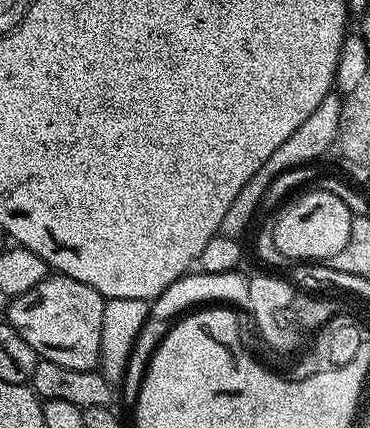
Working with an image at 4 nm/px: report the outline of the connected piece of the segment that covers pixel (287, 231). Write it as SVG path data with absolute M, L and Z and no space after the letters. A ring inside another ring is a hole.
M314 190L293 201L279 217L274 217L273 238L276 239L277 249L288 261L327 262L333 254L337 254L337 250L341 250L341 246L345 246L345 242L349 242L351 217L350 209L341 202L341 198Z

